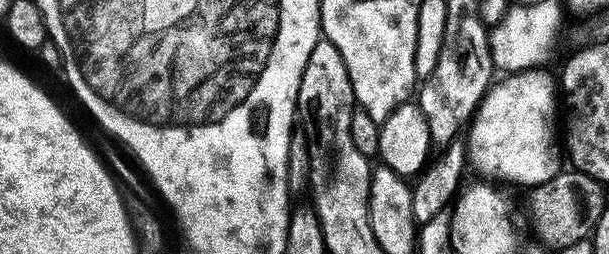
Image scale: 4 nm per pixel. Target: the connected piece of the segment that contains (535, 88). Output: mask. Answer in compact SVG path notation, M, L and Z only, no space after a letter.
M532 68L529 70L523 70L519 74L510 74L508 76L502 77L502 82L498 81L496 85L494 85L488 93L486 93L485 97L482 99L479 107L477 108L475 115L472 117L471 125L473 127L469 130L469 138L467 137L467 154L470 159L473 158L478 162L479 165L482 166L485 170L494 170L495 173L498 174L501 178L510 178L513 182L523 182L527 185L527 188L532 188L535 186L541 186L545 182L550 182L553 177L562 169L563 163L557 159L556 150L559 150L559 142L553 139L553 113L558 113L559 110L559 94L555 89L555 78L551 75L539 71L539 68Z

